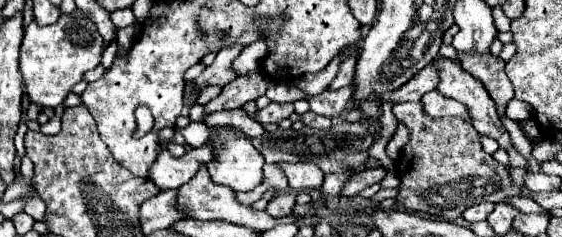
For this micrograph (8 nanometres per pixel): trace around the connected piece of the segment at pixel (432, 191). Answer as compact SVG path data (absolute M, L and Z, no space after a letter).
M396 103L392 111L396 119L410 129L410 143L398 159L398 173L402 179L398 201L406 209L454 221L472 205L484 201L500 203L506 197L520 195L520 191L510 183L508 169L494 161L492 155L484 153L478 131L466 119L430 119L422 113L420 103Z

